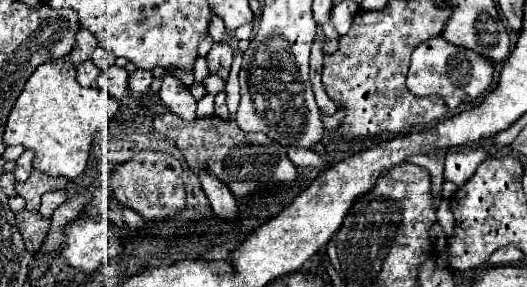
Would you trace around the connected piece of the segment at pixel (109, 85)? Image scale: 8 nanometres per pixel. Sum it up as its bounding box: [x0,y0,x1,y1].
[96,66,128,102]

